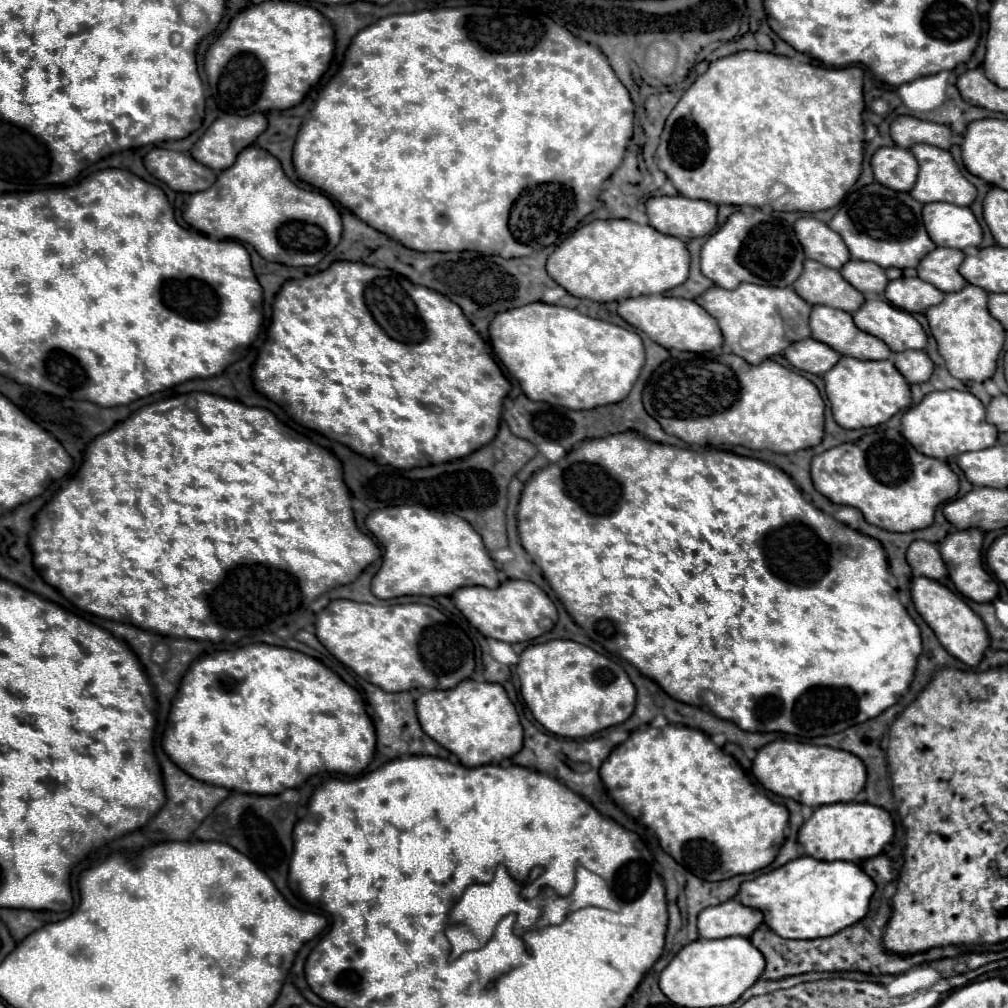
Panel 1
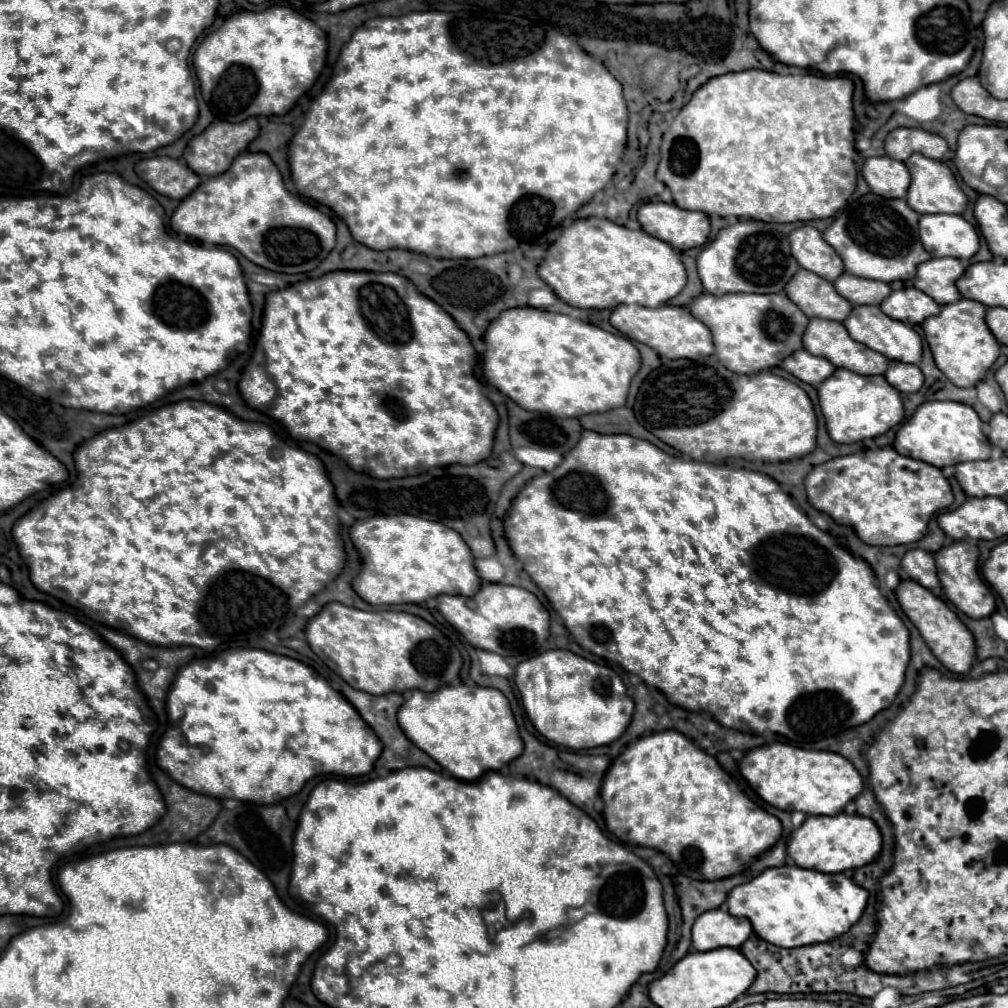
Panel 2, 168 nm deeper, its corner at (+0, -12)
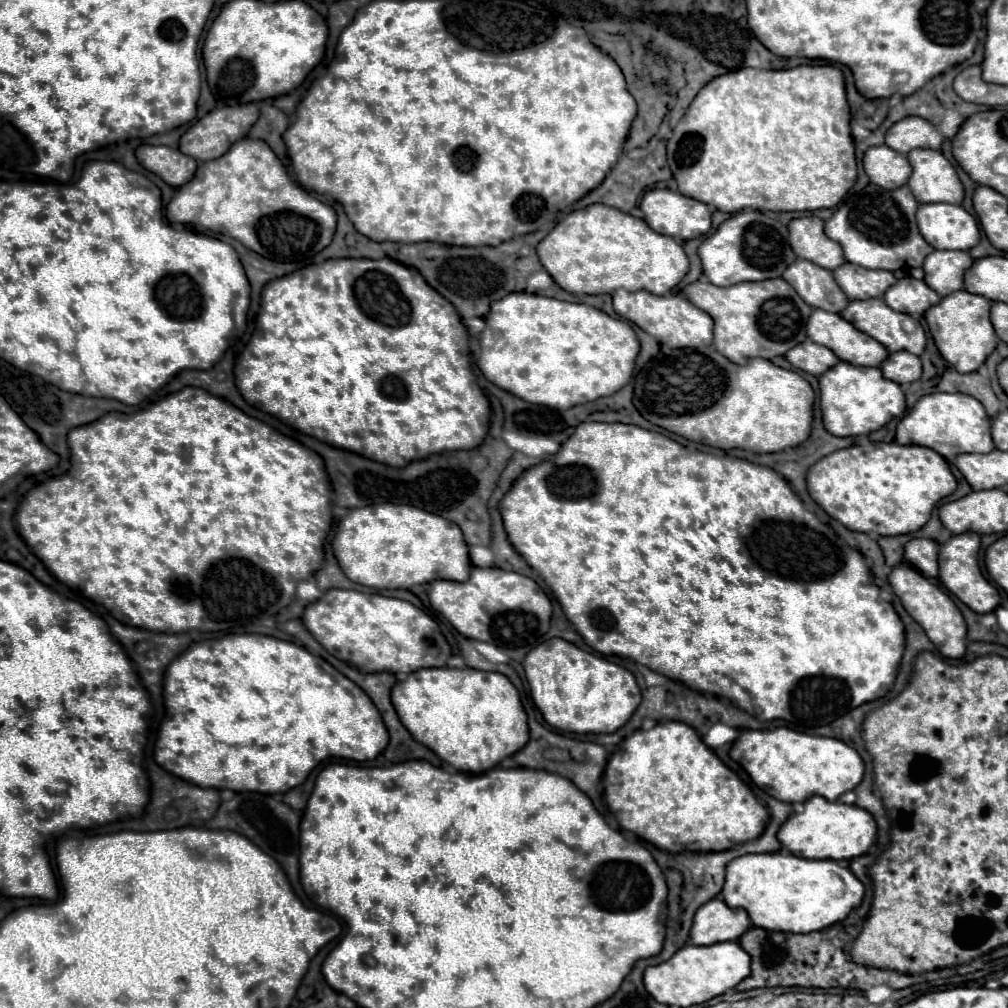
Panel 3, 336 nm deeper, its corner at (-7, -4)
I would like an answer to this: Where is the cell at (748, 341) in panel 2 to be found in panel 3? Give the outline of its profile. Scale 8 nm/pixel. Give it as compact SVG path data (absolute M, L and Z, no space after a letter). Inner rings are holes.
M700 279L690 283L684 289L684 295L692 305L706 311L714 319L714 347L732 363L746 365L746 361L754 357L772 359L806 341L806 323L812 307L806 305L784 279L738 283L732 287L718 287Z

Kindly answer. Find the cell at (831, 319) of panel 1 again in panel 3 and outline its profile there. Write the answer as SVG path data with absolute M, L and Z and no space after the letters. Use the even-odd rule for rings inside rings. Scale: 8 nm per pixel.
M814 309L806 325L806 333L814 343L828 347L836 357L852 365L880 367L888 357L884 345L878 345L878 341L866 337L866 333L854 329L854 325L838 313Z

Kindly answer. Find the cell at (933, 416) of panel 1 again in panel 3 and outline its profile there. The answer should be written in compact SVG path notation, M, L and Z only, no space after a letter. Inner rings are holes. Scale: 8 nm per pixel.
M930 393L924 395L912 411L908 411L896 427L896 443L930 447L942 457L960 453L990 453L994 441L990 437L990 419L980 401L964 393Z

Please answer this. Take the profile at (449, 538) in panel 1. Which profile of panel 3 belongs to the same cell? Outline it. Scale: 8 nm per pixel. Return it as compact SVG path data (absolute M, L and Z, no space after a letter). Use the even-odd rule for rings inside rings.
M382 503L382 505L368 505L368 507L352 509L340 521L332 547L346 577L352 579L354 583L360 583L372 589L410 589L412 585L426 585L436 579L466 581L472 569L468 545L464 543L464 535L460 527L440 515L428 513L414 505Z

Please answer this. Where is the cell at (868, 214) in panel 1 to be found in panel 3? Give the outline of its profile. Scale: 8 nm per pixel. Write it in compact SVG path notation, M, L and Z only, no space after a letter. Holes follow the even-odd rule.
M868 185L876 189L864 189L862 193L850 195L826 221L826 235L838 241L844 249L846 261L854 265L862 265L866 269L910 269L922 267L922 261L934 251L924 237L918 233L916 211L918 201L910 193L910 187L898 187L894 191L882 189L878 185Z

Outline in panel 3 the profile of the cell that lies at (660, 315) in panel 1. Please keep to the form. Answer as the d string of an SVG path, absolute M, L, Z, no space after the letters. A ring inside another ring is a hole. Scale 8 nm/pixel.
M616 291L612 295L614 299L614 311L622 317L632 321L634 325L638 325L642 331L646 331L648 335L652 335L658 343L668 345L672 349L696 349L696 347L704 347L704 345L712 345L714 339L714 321L708 313L702 313L698 307L690 305L690 301L686 301L686 297L680 295L664 295L664 297L656 297L648 291Z

